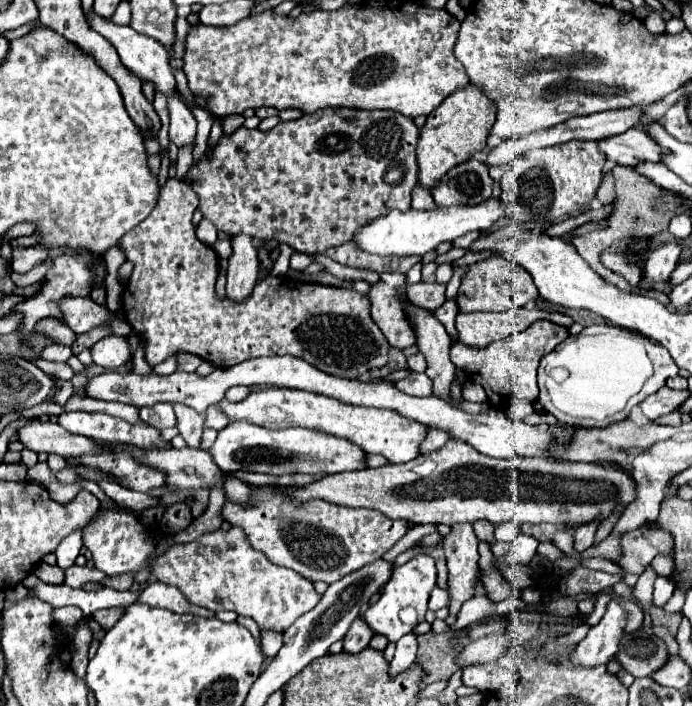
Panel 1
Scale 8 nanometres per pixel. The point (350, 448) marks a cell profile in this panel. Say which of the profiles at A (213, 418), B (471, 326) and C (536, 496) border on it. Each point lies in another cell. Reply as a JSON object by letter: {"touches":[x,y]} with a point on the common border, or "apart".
{"A":{"touches":[225,426]},"B":"apart","C":{"touches":[347,470]}}

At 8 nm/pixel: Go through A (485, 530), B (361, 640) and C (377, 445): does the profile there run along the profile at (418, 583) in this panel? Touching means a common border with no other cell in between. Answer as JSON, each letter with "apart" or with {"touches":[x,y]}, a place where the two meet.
{"A":"apart","B":{"touches":[366,625]},"C":"apart"}

